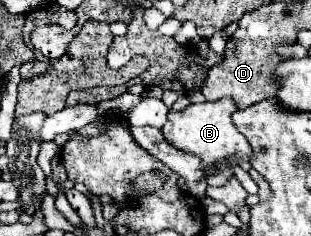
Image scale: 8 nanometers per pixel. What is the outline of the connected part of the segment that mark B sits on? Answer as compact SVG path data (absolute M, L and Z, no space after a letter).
M220 99L220 101L204 101L204 103L192 103L188 105L184 111L170 111L168 113L168 123L164 125L164 139L176 147L178 151L184 151L184 153L192 153L196 157L200 157L202 161L202 171L204 171L204 177L206 177L206 183L208 179L212 179L212 183L208 185L214 185L214 187L222 187L230 177L234 177L232 173L232 167L234 165L240 165L242 161L250 161L252 159L252 149L250 149L250 143L246 141L246 137L234 127L232 123L232 117L230 113L236 111L236 105L230 101L230 99Z

